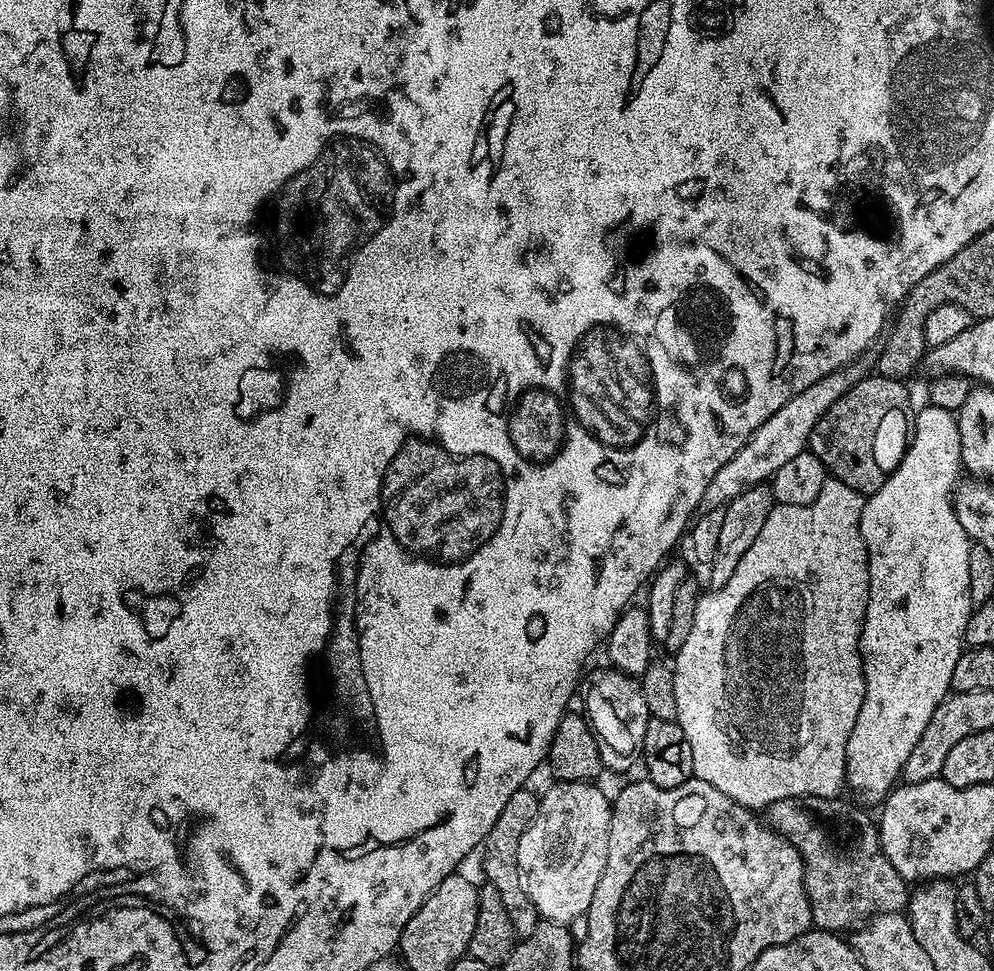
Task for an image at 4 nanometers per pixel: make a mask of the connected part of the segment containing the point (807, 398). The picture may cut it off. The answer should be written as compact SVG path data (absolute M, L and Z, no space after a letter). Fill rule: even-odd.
M853 362L845 368L832 372L826 378L819 379L814 386L796 392L790 401L782 406L781 410L772 414L750 436L747 442L743 444L742 449L738 450L734 457L730 458L725 466L722 466L721 470L715 472L709 486L706 486L703 507L705 509L723 508L731 500L738 498L738 494L742 494L756 484L769 481L771 476L782 466L786 466L792 458L796 458L798 454L805 451L809 436L813 432L814 426L821 420L822 414L838 398L848 393L858 381L864 379L866 369L862 365L863 363Z

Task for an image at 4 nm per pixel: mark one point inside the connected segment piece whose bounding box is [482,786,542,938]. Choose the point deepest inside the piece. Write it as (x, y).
(500, 847)

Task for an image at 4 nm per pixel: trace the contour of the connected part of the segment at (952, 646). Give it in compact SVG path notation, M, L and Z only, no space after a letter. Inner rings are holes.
M925 406L917 416L915 413L910 432L910 443L904 452L903 462L897 466L895 472L888 477L888 481L877 492L871 493L865 499L862 518L860 519L862 538L868 551L868 605L864 615L864 633L860 635L860 655L864 657L866 694L862 702L862 710L858 710L858 722L854 722L850 730L850 738L846 746L844 779L847 787L849 789L852 787L865 800L865 802L863 801L865 805L879 805L884 797L897 787L906 758L910 758L910 750L914 750L914 746L918 746L918 738L922 738L922 730L926 730L926 726L930 726L930 718L934 718L934 710L944 701L944 697L949 695L952 688L954 666L958 666L961 653L965 651L966 626L974 611L974 605L970 598L970 550L973 541L968 539L966 530L962 530L962 522L958 522L958 514L952 505L957 483L961 479L960 472L962 473L960 435L958 434L956 417L953 413L941 408Z

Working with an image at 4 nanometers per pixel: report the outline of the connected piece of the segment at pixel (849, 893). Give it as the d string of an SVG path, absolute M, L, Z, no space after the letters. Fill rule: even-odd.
M801 796L795 800L782 798L769 804L766 809L767 823L771 824L775 832L789 840L804 860L804 885L812 907L813 925L837 934L843 933L843 928L855 929L871 921L872 917L879 916L881 912L904 912L910 895L909 881L901 878L898 870L890 866L890 858L886 858L882 850L877 821L873 817L871 820L863 812L863 807L855 808L854 805L839 800L822 796Z

